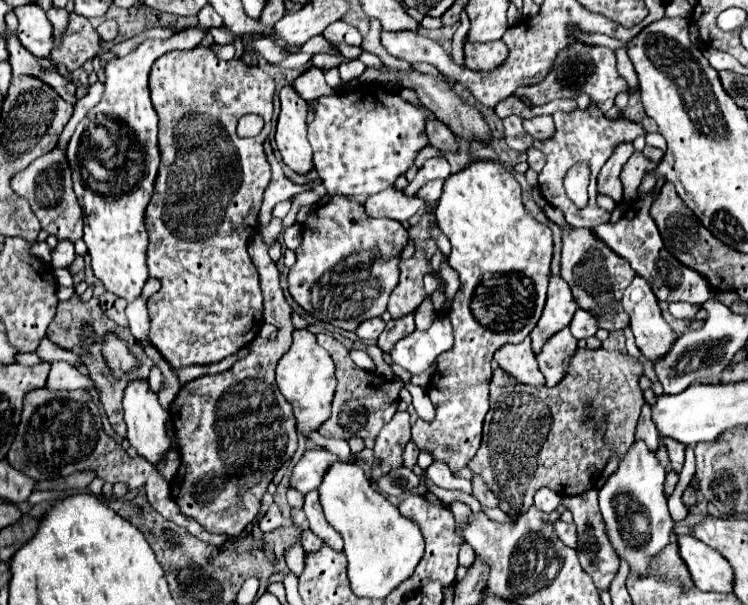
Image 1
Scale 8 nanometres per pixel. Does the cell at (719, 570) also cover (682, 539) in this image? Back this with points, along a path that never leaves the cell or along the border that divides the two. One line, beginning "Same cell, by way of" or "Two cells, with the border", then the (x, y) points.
Same cell, by way of (699, 558)

